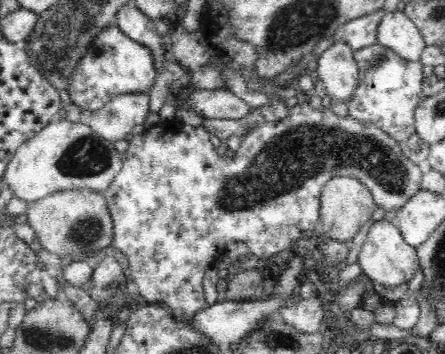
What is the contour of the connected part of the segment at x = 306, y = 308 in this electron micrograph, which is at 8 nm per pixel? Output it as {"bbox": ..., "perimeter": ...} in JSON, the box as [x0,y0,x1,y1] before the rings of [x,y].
{"bbox":[285,298,325,334],"perimeter":[[[321,298],[303,299],[292,307],[285,308],[285,323],[305,334],[315,334],[321,328],[325,300]]]}

